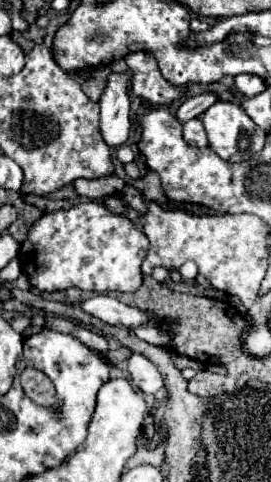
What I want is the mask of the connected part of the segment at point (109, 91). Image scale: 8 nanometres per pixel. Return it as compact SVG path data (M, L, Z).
M133 71L111 73L101 93L101 135L109 147L119 147L129 137L129 89L133 85Z

